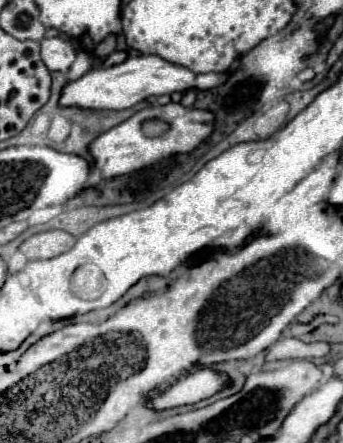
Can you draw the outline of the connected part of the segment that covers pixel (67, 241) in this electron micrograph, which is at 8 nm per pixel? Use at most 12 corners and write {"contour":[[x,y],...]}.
{"contour":[[45,231],[29,237],[19,249],[27,259],[51,259],[75,237],[67,231]]}

